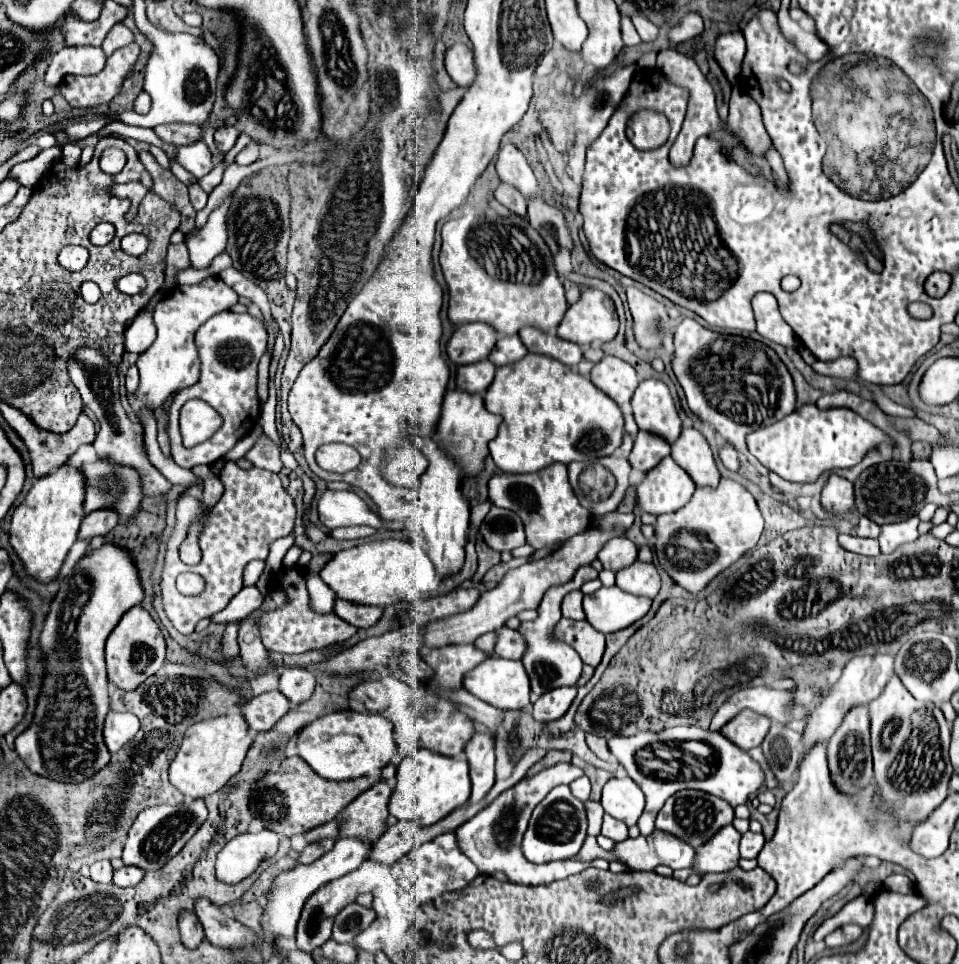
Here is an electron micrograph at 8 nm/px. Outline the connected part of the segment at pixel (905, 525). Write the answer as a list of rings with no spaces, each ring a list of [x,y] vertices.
[[[912,516],[908,520],[896,522],[896,524],[884,524],[882,526],[882,534],[878,538],[882,554],[890,554],[900,544],[914,542],[918,538],[918,524],[920,524],[918,516]]]

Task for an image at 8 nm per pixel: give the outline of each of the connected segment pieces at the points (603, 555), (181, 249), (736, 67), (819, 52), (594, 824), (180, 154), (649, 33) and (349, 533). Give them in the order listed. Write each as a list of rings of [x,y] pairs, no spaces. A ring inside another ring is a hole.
[[[616,536],[616,538],[608,540],[608,544],[604,544],[604,548],[598,554],[598,560],[602,562],[602,566],[612,572],[626,568],[636,558],[638,558],[638,548],[626,536]]]
[[[172,244],[168,248],[168,258],[166,258],[166,282],[172,282],[172,274],[178,268],[188,268],[188,250],[186,244]]]
[[[732,32],[732,34],[722,34],[716,42],[716,60],[726,72],[728,80],[736,84],[736,78],[740,76],[740,64],[746,54],[746,42],[742,32]]]
[[[786,8],[778,10],[778,26],[782,30],[782,34],[786,36],[786,40],[790,40],[802,54],[806,54],[806,58],[810,60],[820,60],[826,52],[828,52],[828,44],[824,44],[814,32],[806,32],[798,26],[798,22],[794,22],[788,16]]]
[[[586,802],[586,810],[588,810],[588,834],[590,836],[598,836],[600,834],[600,826],[602,826],[602,804],[600,802]]]
[[[196,140],[186,146],[176,146],[174,158],[178,164],[182,164],[196,178],[202,178],[204,174],[208,174],[214,168],[212,154],[210,154],[208,146],[204,144],[204,140]]]
[[[632,16],[632,24],[636,26],[636,32],[640,34],[640,38],[642,38],[644,42],[654,40],[656,34],[658,34],[656,24],[652,24],[650,20],[644,20],[644,16]]]
[[[350,526],[350,528],[336,528],[334,532],[330,532],[330,536],[334,536],[336,540],[358,540],[358,538],[366,538],[372,536],[376,530],[370,526]]]

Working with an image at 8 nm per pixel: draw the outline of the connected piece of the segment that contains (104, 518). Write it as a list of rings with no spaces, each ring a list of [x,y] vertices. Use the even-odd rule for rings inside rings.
[[[100,508],[96,512],[90,512],[82,520],[78,538],[86,540],[86,538],[94,538],[94,536],[106,536],[116,526],[116,522],[118,522],[118,516],[110,508]]]

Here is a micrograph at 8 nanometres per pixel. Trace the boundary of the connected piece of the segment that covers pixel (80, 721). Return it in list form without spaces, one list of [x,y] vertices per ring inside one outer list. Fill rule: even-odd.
[[[104,542],[100,548],[92,550],[90,554],[82,556],[72,572],[60,580],[58,592],[54,602],[50,604],[50,612],[46,616],[46,624],[40,636],[42,650],[46,654],[46,680],[44,688],[38,698],[38,708],[34,722],[26,732],[16,738],[16,752],[22,762],[44,778],[66,782],[66,784],[80,784],[94,776],[110,762],[110,752],[104,744],[104,720],[108,714],[108,678],[106,678],[106,664],[104,664],[104,642],[108,634],[114,630],[118,620],[124,612],[144,600],[144,588],[140,582],[140,570],[136,560],[132,558],[130,550],[118,546],[114,542]]]

